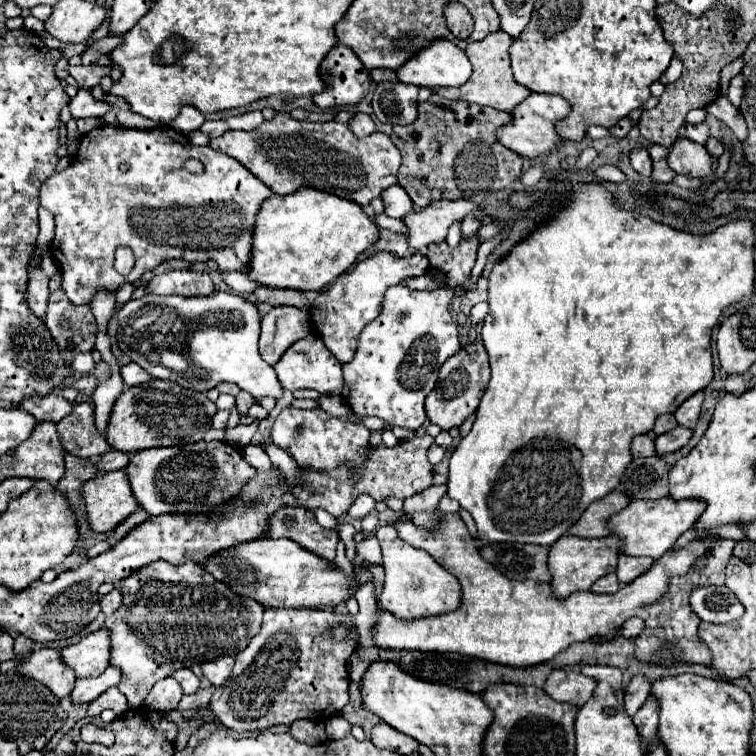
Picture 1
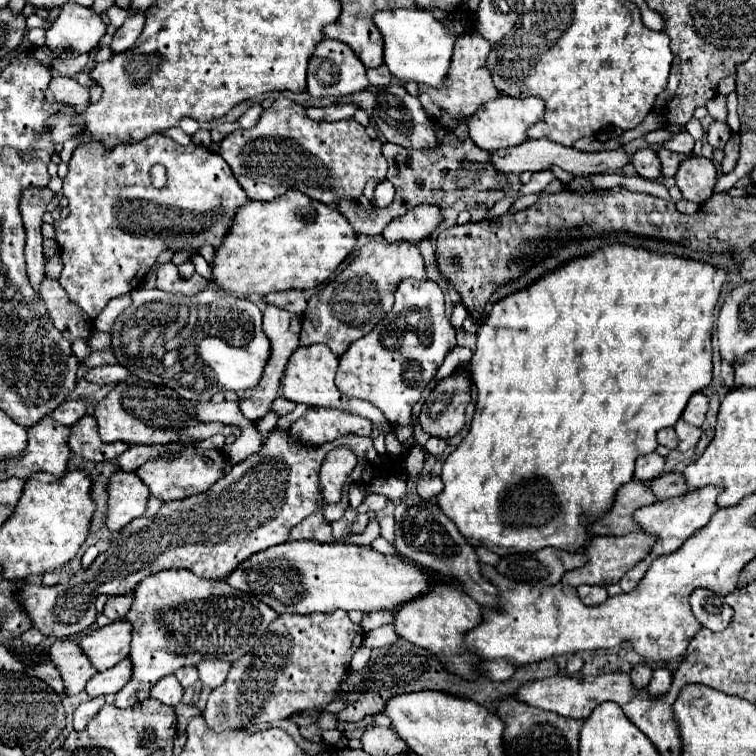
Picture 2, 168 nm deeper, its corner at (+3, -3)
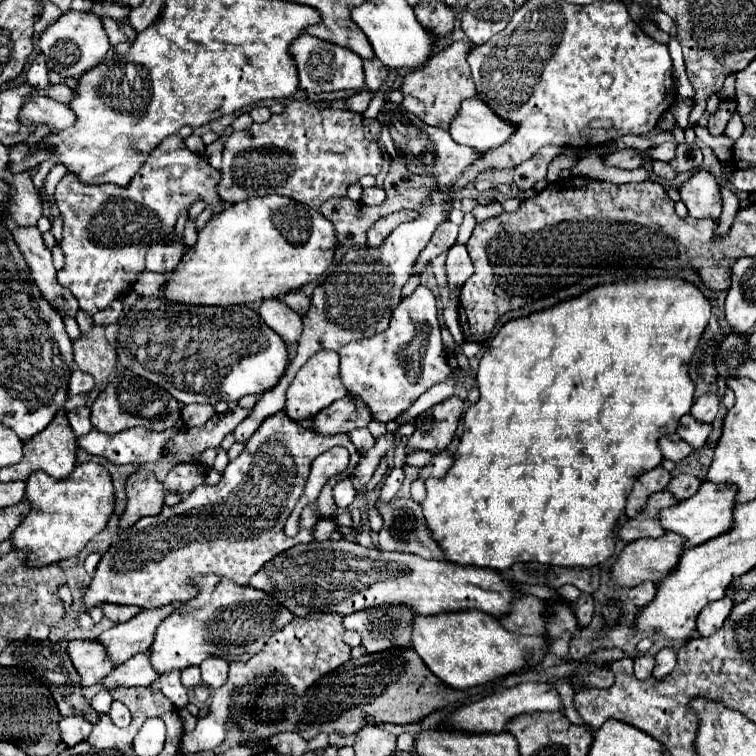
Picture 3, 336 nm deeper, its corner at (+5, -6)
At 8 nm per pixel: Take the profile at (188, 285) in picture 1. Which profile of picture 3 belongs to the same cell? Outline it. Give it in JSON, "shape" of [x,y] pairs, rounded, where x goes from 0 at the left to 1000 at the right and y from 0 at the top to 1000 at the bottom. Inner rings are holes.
{"shape":[[[226,315],[221,320],[205,320],[194,331],[194,354],[200,360],[221,362],[242,339],[242,317],[239,315]]]}

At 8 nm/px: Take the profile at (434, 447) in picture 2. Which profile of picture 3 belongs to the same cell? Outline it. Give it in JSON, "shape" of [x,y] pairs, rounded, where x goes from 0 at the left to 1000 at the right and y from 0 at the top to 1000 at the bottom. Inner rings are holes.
{"shape":[[[541,598],[541,601],[536,603],[536,614],[538,614],[538,616],[552,616],[552,619],[557,619],[557,616],[562,616],[562,614],[570,608],[570,603],[573,603],[573,601],[567,601],[567,598]]]}

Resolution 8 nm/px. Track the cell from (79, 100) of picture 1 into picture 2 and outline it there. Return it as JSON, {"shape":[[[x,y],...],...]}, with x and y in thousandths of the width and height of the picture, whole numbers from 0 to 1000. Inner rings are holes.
{"shape":[[[86,139],[81,142],[81,147],[65,157],[65,171],[67,171],[67,179],[70,179],[70,189],[83,189],[89,187],[94,179],[99,179],[104,173],[102,165],[94,163],[99,152],[99,144],[94,139]]]}

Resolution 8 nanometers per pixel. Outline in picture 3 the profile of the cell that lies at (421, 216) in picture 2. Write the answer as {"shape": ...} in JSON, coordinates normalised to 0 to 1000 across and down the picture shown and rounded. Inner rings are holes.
{"shape":[[[530,278],[530,280],[520,280],[520,283],[515,283],[515,286],[499,291],[499,294],[485,304],[485,325],[493,328],[493,325],[504,323],[504,320],[520,307],[520,302],[525,302],[525,299],[533,296],[533,294],[546,291],[549,286],[552,286],[549,278]]]}

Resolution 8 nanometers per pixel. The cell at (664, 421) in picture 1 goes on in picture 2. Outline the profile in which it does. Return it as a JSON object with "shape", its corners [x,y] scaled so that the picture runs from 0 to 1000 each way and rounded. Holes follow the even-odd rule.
{"shape":[[[880,565],[869,573],[869,581],[872,581],[872,589],[880,589],[882,594],[893,594],[896,591],[896,573],[890,565]]]}

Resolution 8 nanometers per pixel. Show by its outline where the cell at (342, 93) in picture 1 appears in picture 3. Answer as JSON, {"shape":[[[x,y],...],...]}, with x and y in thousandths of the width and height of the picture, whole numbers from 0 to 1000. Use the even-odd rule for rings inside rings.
{"shape":[[[396,45],[385,61],[382,71],[393,87],[396,98],[396,116],[403,124],[422,124],[422,122],[443,122],[443,119],[478,119],[480,116],[480,79],[464,69],[462,63],[414,50],[411,45]]]}

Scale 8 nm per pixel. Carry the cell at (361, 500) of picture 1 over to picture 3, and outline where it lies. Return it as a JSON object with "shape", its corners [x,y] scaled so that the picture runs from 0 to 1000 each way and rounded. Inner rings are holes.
{"shape":[[[454,632],[443,640],[440,646],[440,661],[448,672],[462,672],[462,667],[467,664],[470,659],[470,646],[464,640],[464,632]]]}

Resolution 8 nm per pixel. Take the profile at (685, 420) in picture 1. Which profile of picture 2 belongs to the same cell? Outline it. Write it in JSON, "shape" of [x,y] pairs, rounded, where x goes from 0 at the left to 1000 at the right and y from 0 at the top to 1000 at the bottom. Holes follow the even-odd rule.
{"shape":[[[919,520],[919,522],[911,528],[911,533],[909,533],[909,538],[906,538],[901,554],[909,557],[911,562],[927,565],[935,541],[938,541],[938,530],[935,530],[935,525],[933,525],[930,520]]]}

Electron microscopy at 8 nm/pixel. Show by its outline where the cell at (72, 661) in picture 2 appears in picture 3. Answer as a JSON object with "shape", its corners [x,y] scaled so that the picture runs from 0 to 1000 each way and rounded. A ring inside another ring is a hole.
{"shape":[[[94,847],[89,852],[89,862],[97,873],[97,881],[107,892],[110,910],[134,902],[152,884],[142,860],[128,852],[128,847]]]}

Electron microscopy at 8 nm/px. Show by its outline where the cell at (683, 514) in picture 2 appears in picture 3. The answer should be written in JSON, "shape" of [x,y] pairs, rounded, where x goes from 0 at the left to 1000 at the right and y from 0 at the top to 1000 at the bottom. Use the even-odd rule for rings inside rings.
{"shape":[[[930,638],[925,651],[882,675],[874,677],[874,693],[885,704],[896,704],[909,712],[906,725],[925,722],[946,709],[954,709],[956,704],[964,704],[970,698],[970,672],[972,672],[972,656],[975,656],[975,643],[970,640],[943,640],[943,638]]]}

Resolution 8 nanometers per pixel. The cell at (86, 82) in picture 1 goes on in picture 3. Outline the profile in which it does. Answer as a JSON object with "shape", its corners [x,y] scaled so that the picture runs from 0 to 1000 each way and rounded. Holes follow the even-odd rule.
{"shape":[[[54,124],[38,127],[25,148],[28,164],[33,164],[33,167],[60,164],[60,167],[65,167],[67,175],[78,175],[78,172],[91,169],[97,164],[97,159],[99,159],[97,146],[89,138],[73,135],[62,127],[54,127]]]}

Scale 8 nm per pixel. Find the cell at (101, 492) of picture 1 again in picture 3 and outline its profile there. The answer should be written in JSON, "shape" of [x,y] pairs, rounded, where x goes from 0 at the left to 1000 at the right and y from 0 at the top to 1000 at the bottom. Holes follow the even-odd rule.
{"shape":[[[184,622],[168,635],[168,675],[160,698],[171,698],[192,683],[208,683],[218,669],[218,643],[197,622]]]}

